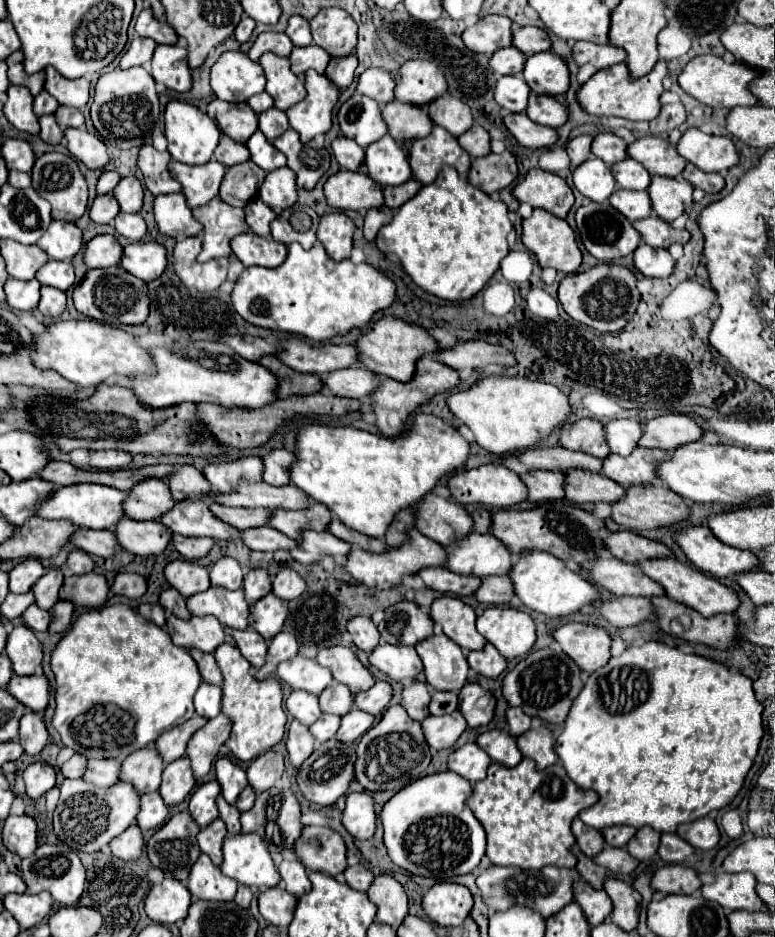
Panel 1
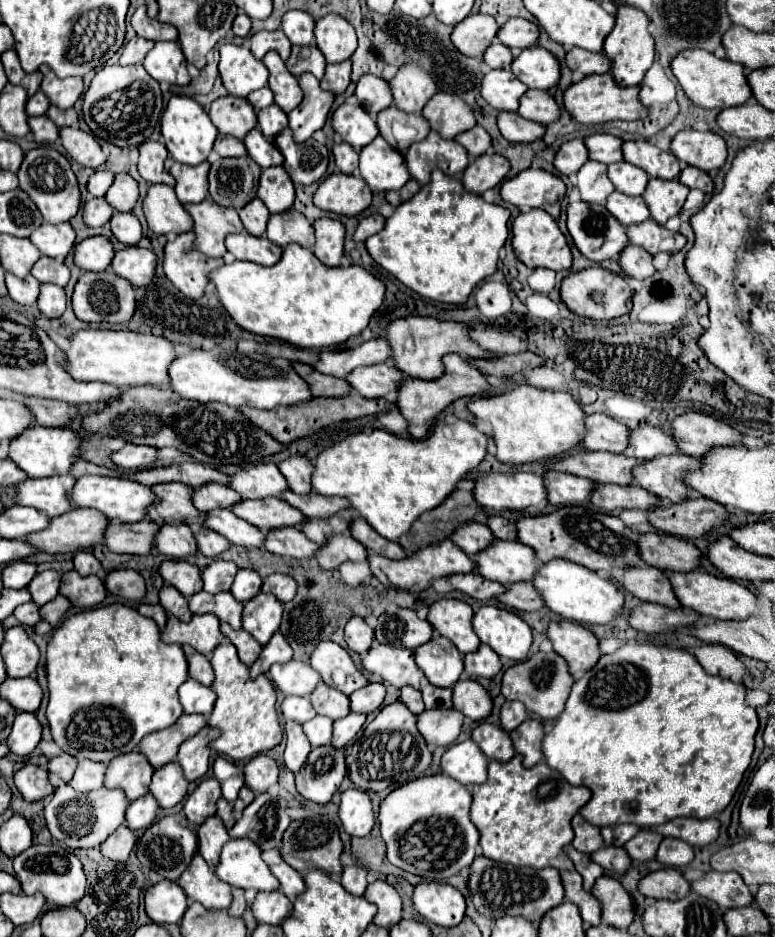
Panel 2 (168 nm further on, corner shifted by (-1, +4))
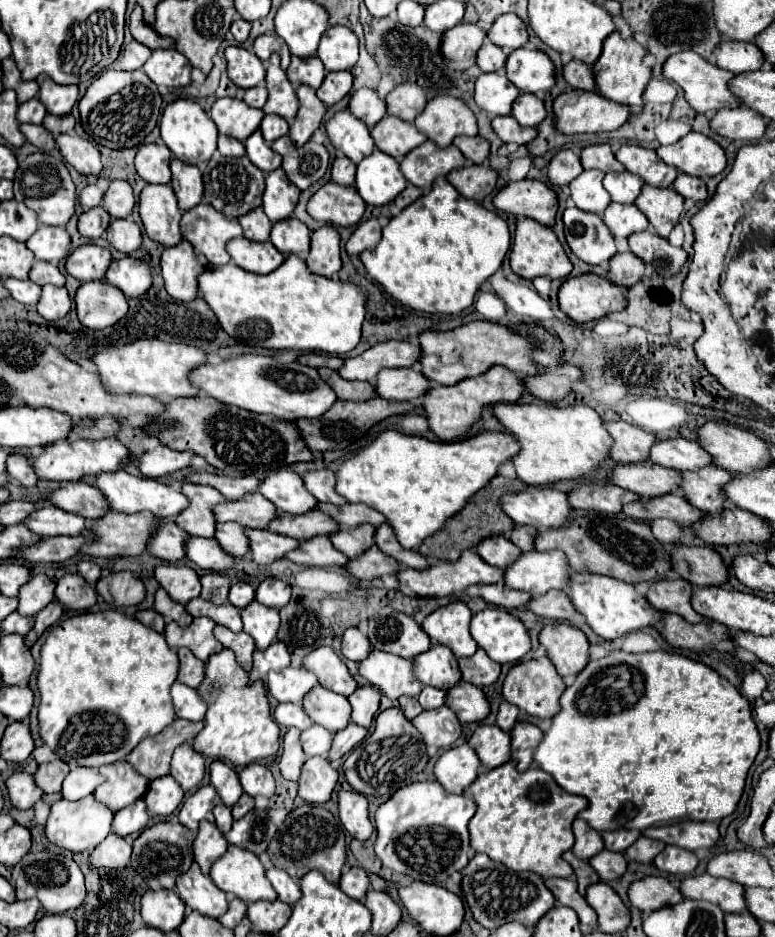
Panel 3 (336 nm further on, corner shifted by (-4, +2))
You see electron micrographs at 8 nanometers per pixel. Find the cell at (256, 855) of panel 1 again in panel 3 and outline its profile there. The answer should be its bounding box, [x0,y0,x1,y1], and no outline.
[209,845,277,903]

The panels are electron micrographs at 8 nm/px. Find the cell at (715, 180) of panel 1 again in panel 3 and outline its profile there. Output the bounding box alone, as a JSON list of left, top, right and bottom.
[673,173,707,201]

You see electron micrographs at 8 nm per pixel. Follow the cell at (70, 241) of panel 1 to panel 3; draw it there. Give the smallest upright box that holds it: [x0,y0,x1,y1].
[27,227,69,265]

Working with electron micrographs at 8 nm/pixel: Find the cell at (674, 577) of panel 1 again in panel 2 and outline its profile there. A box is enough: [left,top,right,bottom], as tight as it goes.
[668,571,758,619]

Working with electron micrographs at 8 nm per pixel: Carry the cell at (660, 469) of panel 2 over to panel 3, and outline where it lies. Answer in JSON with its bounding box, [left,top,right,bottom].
[681,465,733,513]

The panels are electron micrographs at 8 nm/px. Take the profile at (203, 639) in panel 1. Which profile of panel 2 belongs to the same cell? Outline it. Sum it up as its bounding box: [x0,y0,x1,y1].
[162,613,220,655]

